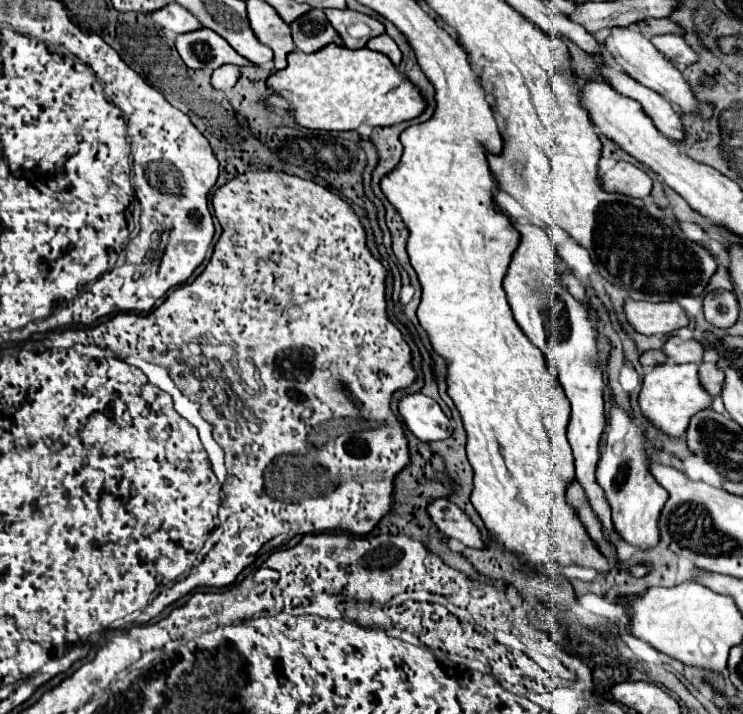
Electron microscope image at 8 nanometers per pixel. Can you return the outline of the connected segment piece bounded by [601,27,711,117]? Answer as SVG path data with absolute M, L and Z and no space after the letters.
M611 27L609 35L601 41L603 47L613 55L613 59L617 61L617 65L627 71L635 81L643 83L645 87L655 89L657 93L661 93L667 101L671 101L675 107L679 107L683 113L695 111L699 109L699 113L703 113L703 117L711 115L711 105L699 105L689 89L689 85L685 83L685 79L681 77L681 71L667 59L663 57L663 53L659 53L651 41L637 29L637 27Z

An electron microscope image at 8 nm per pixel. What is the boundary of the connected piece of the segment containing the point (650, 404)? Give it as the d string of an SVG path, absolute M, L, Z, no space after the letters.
M663 363L663 365L655 365L653 369L649 369L643 377L643 385L641 385L637 403L643 411L643 415L653 423L653 427L659 429L661 433L669 435L671 439L683 437L685 429L689 425L689 417L693 417L699 409L705 409L711 405L711 397L699 385L697 367L699 367L697 363L685 363L685 365Z

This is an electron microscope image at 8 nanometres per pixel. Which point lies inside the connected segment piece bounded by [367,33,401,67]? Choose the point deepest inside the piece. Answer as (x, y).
(384, 44)

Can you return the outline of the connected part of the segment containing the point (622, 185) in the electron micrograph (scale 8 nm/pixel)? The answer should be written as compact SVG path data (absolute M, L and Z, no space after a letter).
M619 161L613 169L601 175L601 187L611 193L623 193L627 197L647 197L651 191L651 179L645 171L635 167L633 163Z

